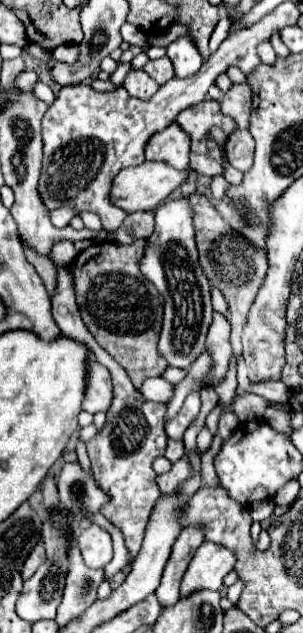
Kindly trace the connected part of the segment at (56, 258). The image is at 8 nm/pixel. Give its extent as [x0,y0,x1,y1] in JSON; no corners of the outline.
[49,247,77,267]

